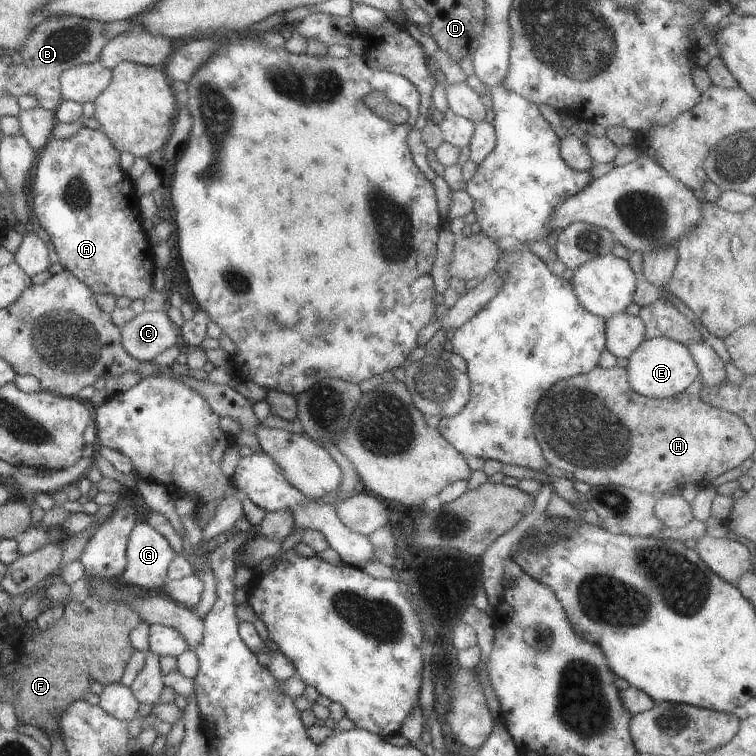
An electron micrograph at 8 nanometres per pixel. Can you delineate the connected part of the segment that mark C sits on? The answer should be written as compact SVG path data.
M164 308L141 311L120 330L124 351L136 361L150 361L163 350L179 344L179 329L169 320Z

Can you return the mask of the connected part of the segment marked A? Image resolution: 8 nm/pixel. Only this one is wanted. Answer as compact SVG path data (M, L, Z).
M81 127L76 133L64 139L50 138L43 148L37 152L34 161L35 170L33 170L33 188L31 196L31 214L37 218L36 226L42 228L46 237L50 238L53 248L57 254L57 262L70 272L79 282L82 282L89 290L95 293L114 294L116 298L126 296L131 300L135 298L145 298L151 288L151 277L155 269L153 265L152 245L148 242L147 234L141 229L141 218L138 213L137 199L133 188L133 180L124 173L118 165L120 152L109 142L109 139L99 130L92 130L88 127Z

